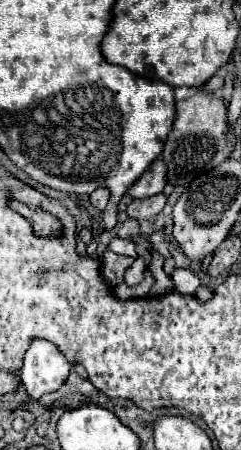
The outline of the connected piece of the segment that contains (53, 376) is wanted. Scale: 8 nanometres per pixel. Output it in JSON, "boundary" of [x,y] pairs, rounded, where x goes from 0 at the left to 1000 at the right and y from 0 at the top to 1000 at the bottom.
{"boundary":[[[141,749],[100,789],[83,842],[133,887],[166,887],[183,873],[241,864],[290,829],[290,811],[266,784],[191,753]]]}

